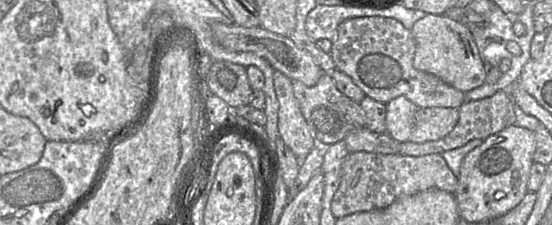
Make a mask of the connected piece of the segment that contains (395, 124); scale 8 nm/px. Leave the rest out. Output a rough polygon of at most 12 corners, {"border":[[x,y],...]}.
{"border":[[405,96],[386,103],[386,132],[409,141],[417,109]]}

